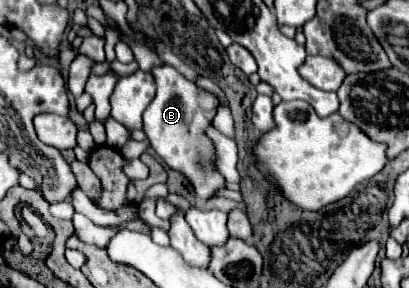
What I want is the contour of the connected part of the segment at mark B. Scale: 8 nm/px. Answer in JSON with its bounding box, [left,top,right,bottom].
[143,66,225,200]

